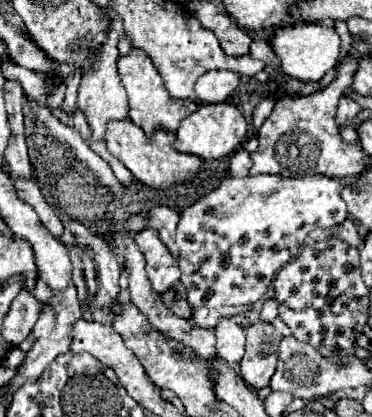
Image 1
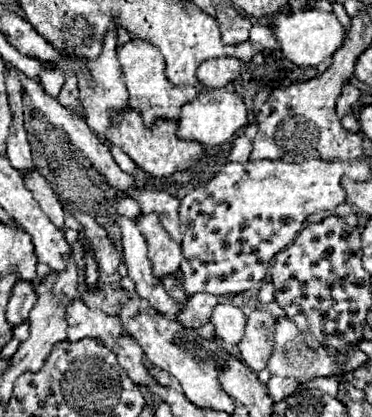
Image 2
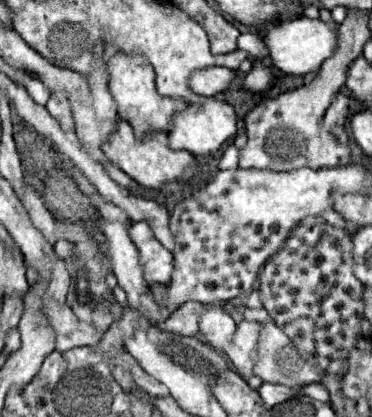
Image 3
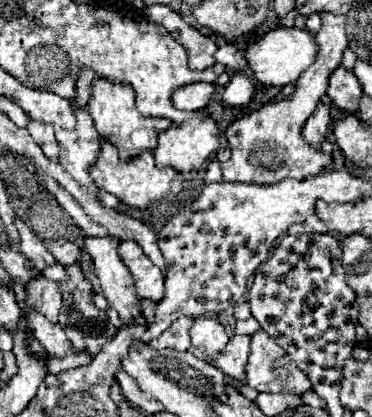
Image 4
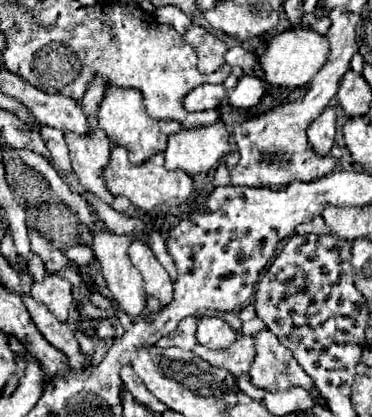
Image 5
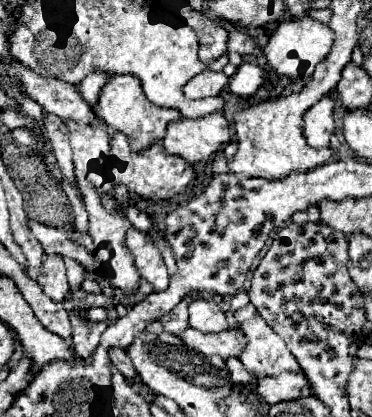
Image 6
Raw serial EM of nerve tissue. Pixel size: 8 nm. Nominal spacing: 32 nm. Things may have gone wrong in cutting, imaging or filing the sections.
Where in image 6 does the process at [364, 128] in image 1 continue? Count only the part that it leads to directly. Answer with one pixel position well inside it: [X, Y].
[370, 137]

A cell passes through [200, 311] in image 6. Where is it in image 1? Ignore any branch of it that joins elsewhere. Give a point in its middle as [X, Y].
[231, 338]

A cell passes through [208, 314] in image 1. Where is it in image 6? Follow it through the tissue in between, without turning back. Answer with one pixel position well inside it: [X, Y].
[175, 323]

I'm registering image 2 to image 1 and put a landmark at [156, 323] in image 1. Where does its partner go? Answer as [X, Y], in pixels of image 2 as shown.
[157, 308]

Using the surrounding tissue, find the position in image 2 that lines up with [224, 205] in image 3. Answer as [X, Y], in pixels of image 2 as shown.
[234, 197]

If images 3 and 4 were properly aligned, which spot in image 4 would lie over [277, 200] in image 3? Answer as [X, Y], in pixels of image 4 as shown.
[264, 211]

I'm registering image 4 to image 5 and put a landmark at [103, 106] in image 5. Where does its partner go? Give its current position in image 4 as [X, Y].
[95, 105]

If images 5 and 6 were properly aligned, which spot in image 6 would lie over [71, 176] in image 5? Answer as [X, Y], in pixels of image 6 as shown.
[69, 160]

